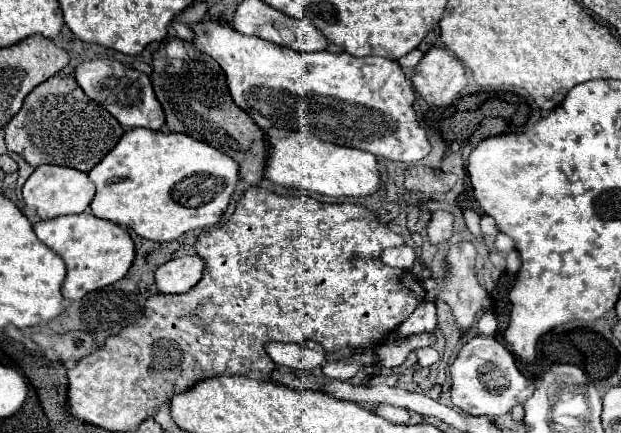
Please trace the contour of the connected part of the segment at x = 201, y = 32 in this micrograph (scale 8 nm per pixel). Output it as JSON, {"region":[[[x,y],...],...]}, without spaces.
{"region":[[[213,21],[191,25],[195,31],[193,45],[213,57],[227,75],[229,91],[233,101],[247,111],[261,129],[287,129],[287,131],[307,131],[321,141],[329,141],[341,147],[353,147],[373,153],[383,161],[417,163],[429,155],[431,145],[427,139],[427,129],[417,121],[413,103],[415,89],[411,79],[405,77],[401,65],[391,59],[357,59],[345,53],[301,53],[287,47],[277,47],[265,39],[245,37],[231,29],[231,25],[219,25]]]}

